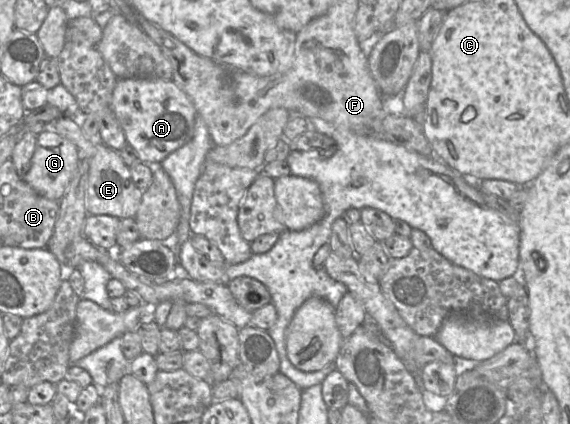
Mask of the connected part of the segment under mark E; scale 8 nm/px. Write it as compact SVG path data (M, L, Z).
M62 116L47 124L46 130L54 130L73 142L79 152L80 159L89 159L89 178L86 196L86 210L89 215L109 215L119 219L134 218L142 199L143 192L134 184L129 166L117 151L99 140L86 138L80 126L80 119Z

